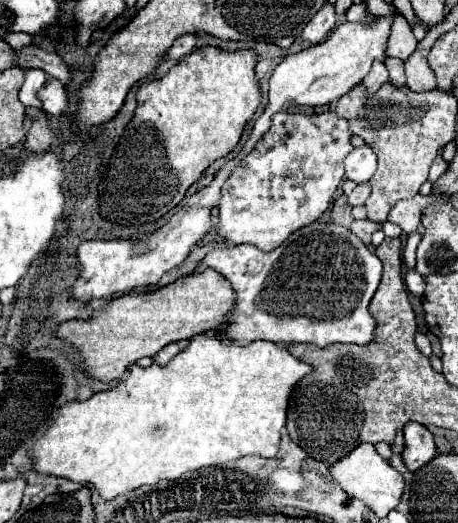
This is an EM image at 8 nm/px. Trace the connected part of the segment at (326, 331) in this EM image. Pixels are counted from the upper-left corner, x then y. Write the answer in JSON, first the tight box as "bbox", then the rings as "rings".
{"bbox":[196,221,382,347],"rings":[[[314,221],[302,227],[300,231],[294,231],[280,247],[268,253],[252,245],[232,245],[224,249],[214,249],[196,267],[196,271],[204,271],[206,267],[224,273],[236,293],[238,305],[228,315],[228,323],[222,329],[222,333],[226,335],[224,341],[248,345],[256,339],[264,339],[272,343],[312,343],[316,347],[328,347],[332,343],[368,345],[374,341],[376,319],[368,311],[368,305],[378,289],[382,263],[370,251],[368,245],[360,243],[360,239],[356,239],[356,235],[342,225]]]}

